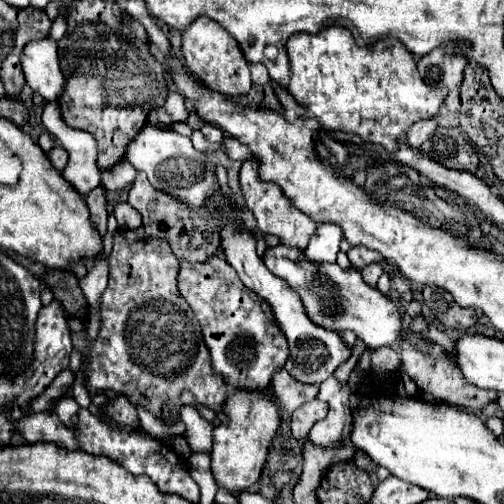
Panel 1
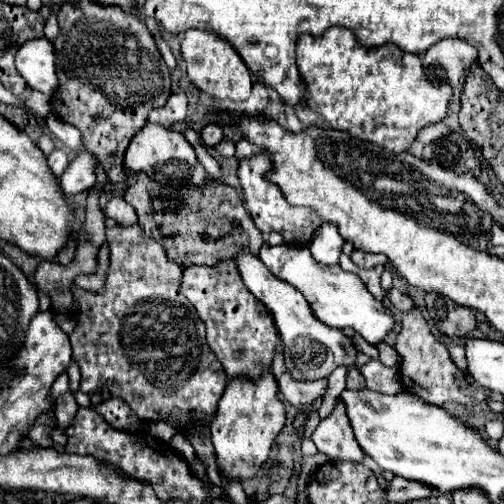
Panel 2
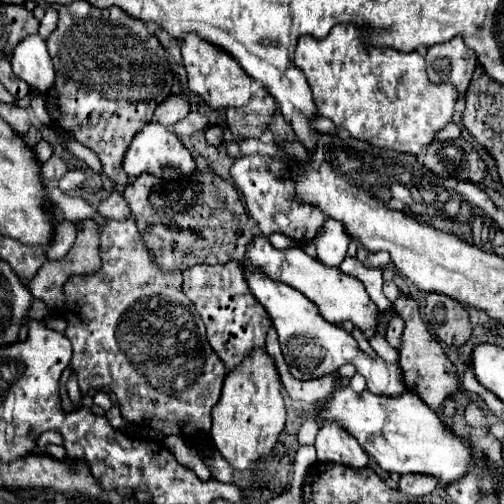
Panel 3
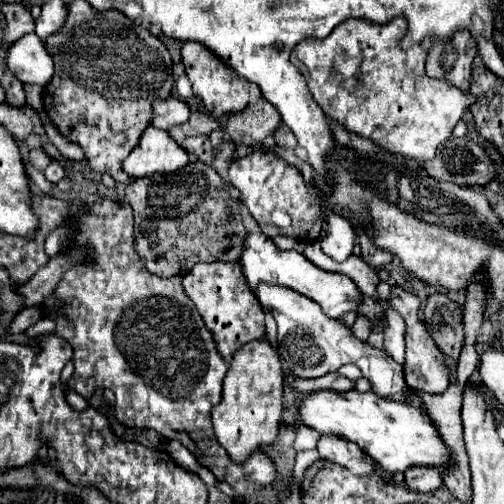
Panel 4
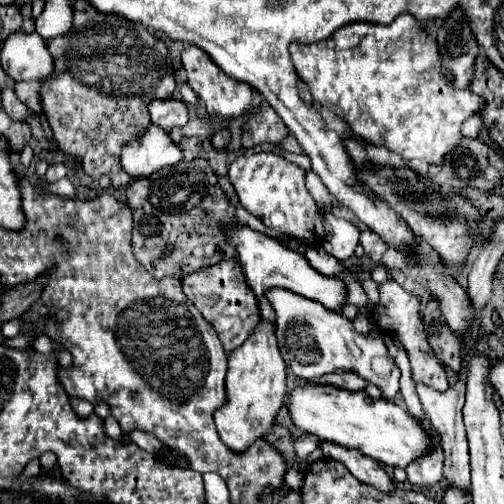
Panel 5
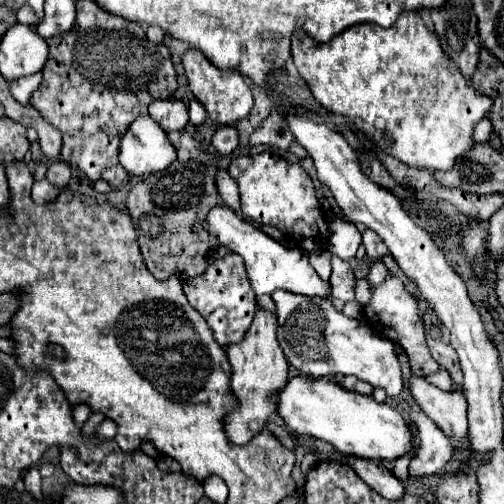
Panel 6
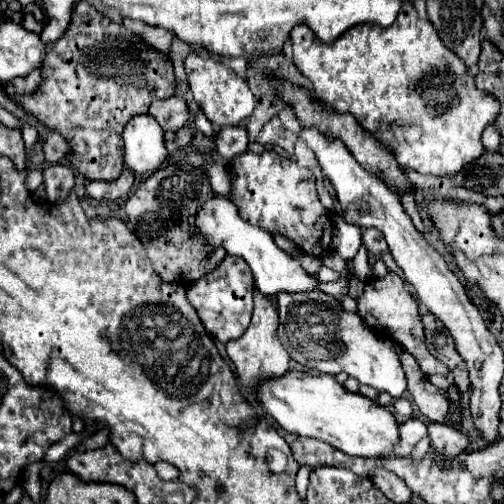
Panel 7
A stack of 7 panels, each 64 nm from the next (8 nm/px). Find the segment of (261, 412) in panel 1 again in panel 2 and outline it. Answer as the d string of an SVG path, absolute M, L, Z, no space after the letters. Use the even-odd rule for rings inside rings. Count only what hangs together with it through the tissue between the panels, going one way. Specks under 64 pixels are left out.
M264 370L258 380L244 380L244 376L238 376L236 380L228 380L228 386L218 402L216 416L210 422L210 434L212 434L212 444L214 444L216 456L218 456L218 468L224 472L224 476L238 478L238 480L254 478L256 472L260 470L260 466L266 462L276 436L284 428L284 422L286 422L286 410L280 400L280 390L278 390L276 378L272 376L270 370Z

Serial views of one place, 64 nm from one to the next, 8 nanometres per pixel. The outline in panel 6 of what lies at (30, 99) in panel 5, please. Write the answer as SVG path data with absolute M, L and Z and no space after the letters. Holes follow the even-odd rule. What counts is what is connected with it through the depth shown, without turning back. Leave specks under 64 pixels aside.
M36 72L26 78L18 78L18 80L10 82L10 94L20 104L28 104L28 96L32 96L32 92L40 86L40 82L42 82L42 72Z

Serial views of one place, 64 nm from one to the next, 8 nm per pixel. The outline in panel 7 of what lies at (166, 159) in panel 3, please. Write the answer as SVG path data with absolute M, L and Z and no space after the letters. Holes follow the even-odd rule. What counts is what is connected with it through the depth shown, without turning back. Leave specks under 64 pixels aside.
M140 114L130 118L124 128L124 164L136 174L152 174L166 160L164 130L152 116Z

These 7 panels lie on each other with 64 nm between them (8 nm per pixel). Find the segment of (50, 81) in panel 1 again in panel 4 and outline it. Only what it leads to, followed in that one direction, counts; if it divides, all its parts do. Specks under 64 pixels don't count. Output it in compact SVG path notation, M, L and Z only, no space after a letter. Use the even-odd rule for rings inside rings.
M34 32L10 44L6 66L24 84L46 86L54 76L52 56L46 52L44 42Z

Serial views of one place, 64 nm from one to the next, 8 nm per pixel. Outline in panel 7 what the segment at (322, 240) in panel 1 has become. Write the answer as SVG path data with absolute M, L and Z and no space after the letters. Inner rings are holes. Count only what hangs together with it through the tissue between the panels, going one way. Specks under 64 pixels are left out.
M342 216L334 218L334 238L332 250L350 262L362 244L362 230L356 224L348 224Z

